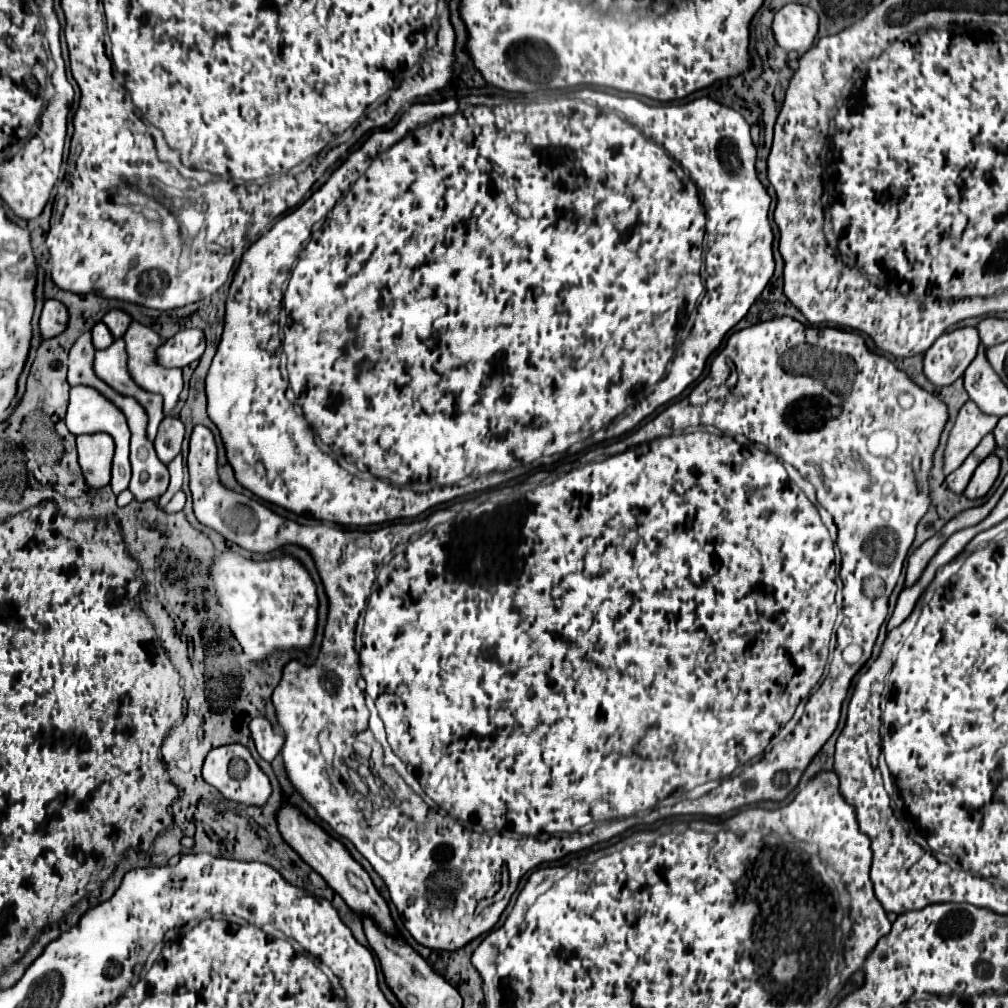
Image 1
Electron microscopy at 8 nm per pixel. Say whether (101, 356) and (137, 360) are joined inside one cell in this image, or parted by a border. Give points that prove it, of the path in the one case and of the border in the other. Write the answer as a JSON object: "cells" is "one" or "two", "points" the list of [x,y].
{"cells":"two","points":[[121,339],[123,339],[126,349],[127,373],[131,376],[131,381],[134,381],[135,385],[139,386],[139,389],[154,394]]}

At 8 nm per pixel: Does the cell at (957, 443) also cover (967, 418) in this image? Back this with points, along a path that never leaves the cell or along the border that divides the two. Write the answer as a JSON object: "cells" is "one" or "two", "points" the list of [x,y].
{"cells":"one","points":[[965,430]]}

